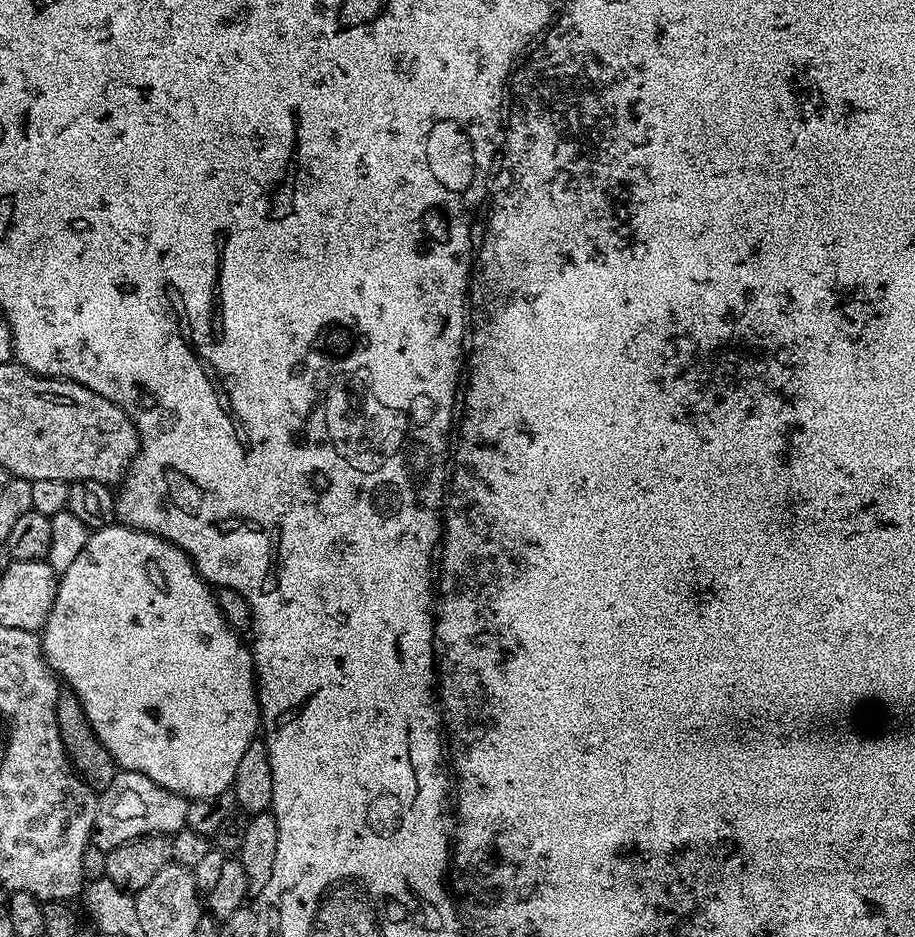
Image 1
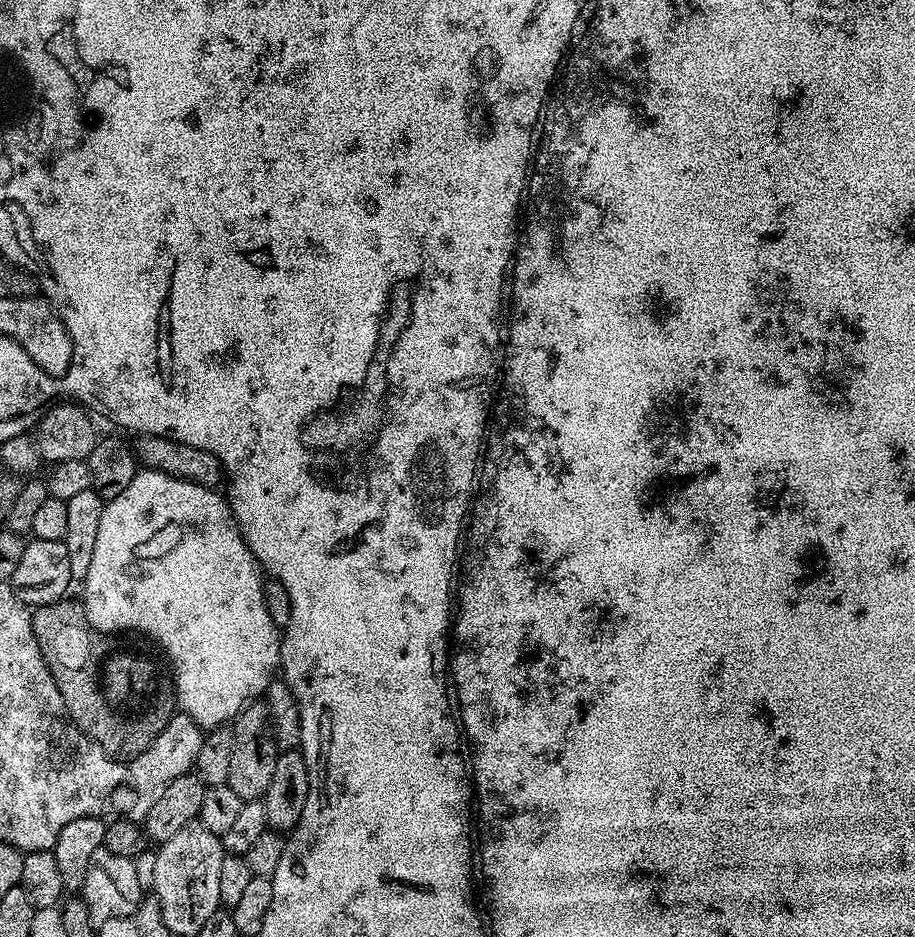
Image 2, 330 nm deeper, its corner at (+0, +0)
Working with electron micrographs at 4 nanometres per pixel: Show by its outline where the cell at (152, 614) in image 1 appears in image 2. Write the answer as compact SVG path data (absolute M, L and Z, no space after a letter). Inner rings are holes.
M140 470L130 482L130 486L126 486L126 490L118 494L118 498L105 503L102 510L102 523L98 526L98 542L94 546L94 558L90 561L90 570L82 582L82 588L84 588L82 603L84 612L88 615L88 621L102 633L117 634L116 632L124 632L127 628L133 628L134 631L145 632L150 639L157 640L164 647L164 652L168 655L169 662L172 663L171 675L174 677L179 711L189 716L195 724L199 724L201 729L211 730L235 720L245 704L259 701L281 667L282 632L274 626L266 610L264 581L262 569L252 557L252 551L249 550L248 543L244 541L240 527L236 525L227 499L217 489L198 486L192 480L180 480L165 472Z

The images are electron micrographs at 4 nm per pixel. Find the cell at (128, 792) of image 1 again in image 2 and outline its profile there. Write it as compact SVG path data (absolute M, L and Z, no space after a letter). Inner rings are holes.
M172 715L170 722L166 722L162 734L158 734L158 738L154 738L154 742L150 742L150 746L146 746L142 754L127 761L124 780L112 792L111 807L116 807L117 814L125 816L128 820L143 822L150 814L150 809L154 807L154 802L162 798L166 786L170 786L174 778L182 778L193 771L198 750L202 750L204 737L205 733L200 725L195 724L189 716Z

